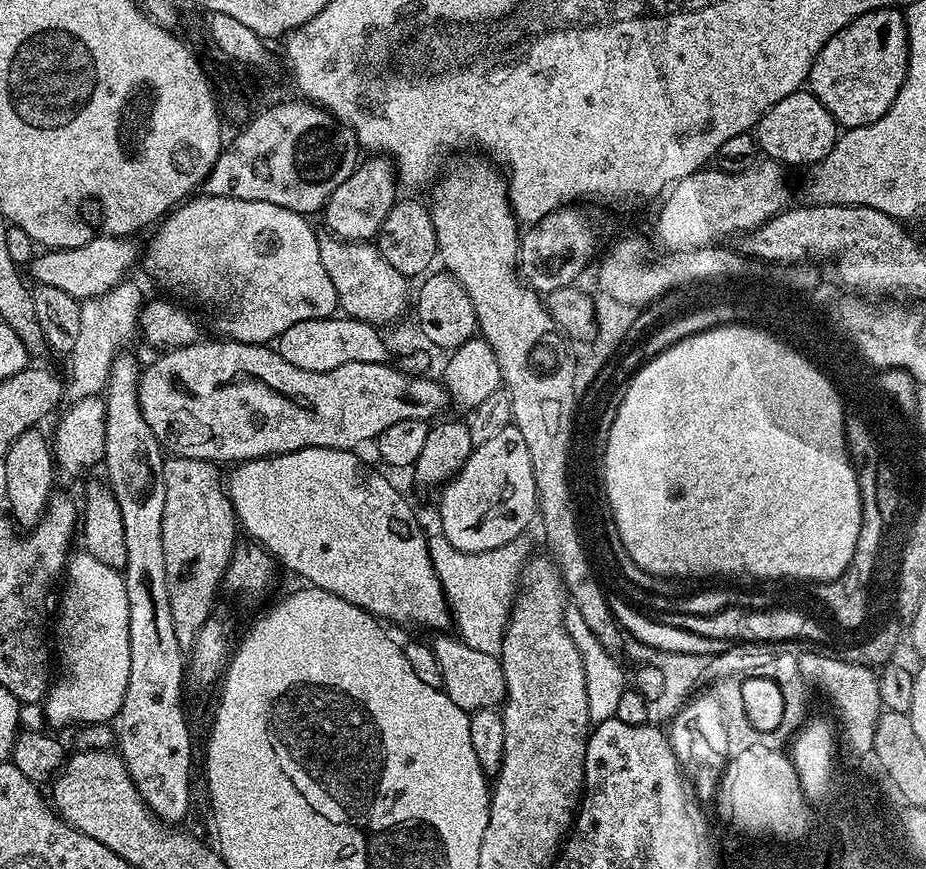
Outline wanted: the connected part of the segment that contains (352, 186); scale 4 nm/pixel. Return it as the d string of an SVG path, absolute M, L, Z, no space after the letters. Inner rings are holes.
M372 154L369 160L361 163L334 194L324 204L322 217L324 224L331 235L339 240L351 240L353 242L372 242L379 237L380 227L390 214L398 199L398 177L393 161L383 154Z

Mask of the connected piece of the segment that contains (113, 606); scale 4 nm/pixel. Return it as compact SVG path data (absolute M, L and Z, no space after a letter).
M76 550L69 555L66 571L62 577L62 588L63 584L64 593L60 596L60 609L57 612L55 609L54 612L54 624L56 620L56 644L54 640L54 648L55 651L56 648L60 651L60 673L57 676L55 673L48 689L48 695L42 701L44 719L49 725L52 723L56 728L64 728L67 724L76 724L75 726L108 724L119 717L122 698L126 698L126 682L130 682L130 634L128 633L128 627L130 626L130 602L126 602L124 577L121 569L106 566L106 562L94 558L94 554L90 554L87 550Z

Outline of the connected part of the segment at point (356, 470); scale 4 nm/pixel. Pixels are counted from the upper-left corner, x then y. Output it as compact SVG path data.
M303 448L302 450L287 452L281 456L270 456L263 460L245 460L237 463L229 471L233 471L229 476L227 473L226 487L232 508L236 511L239 527L243 531L245 528L252 535L249 537L261 548L271 553L274 560L278 561L283 567L285 564L290 571L297 572L304 579L301 581L307 582L313 588L321 588L330 594L338 594L338 598L358 606L363 612L369 612L371 616L375 616L389 625L409 624L412 628L447 629L444 627L449 627L453 623L452 613L449 611L449 602L444 596L442 582L439 581L438 574L435 573L435 568L431 562L426 532L423 532L416 525L416 516L412 513L407 498L382 473L375 472L368 464L363 464L356 455L355 451L346 448Z

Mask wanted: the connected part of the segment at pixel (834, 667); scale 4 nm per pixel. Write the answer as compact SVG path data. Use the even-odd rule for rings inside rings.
M816 650L812 656L800 659L800 665L811 687L815 691L817 688L836 707L836 716L840 719L838 728L842 733L843 743L844 740L848 743L848 748L854 755L868 756L873 751L876 723L879 722L882 711L879 675L867 664L844 661L836 654L824 656L820 650Z

